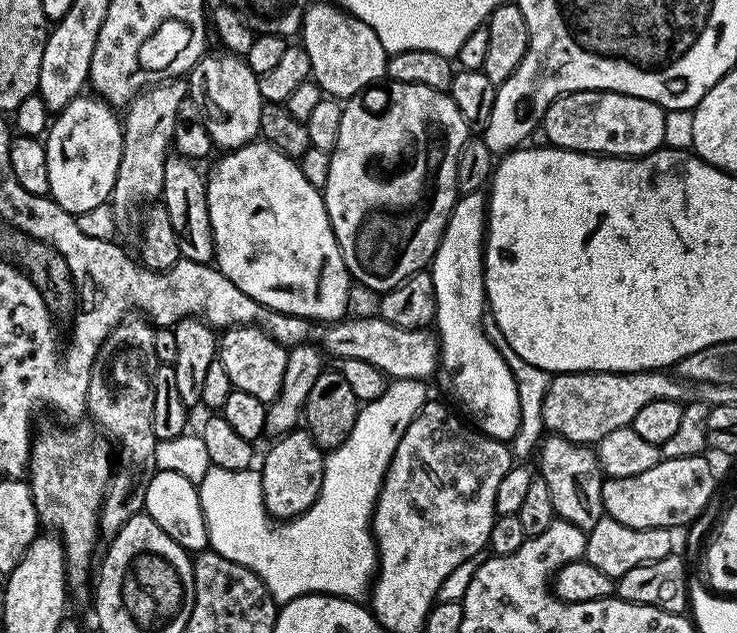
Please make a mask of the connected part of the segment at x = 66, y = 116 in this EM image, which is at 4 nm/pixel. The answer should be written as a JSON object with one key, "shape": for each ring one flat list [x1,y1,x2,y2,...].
{"shape":[[92,94,74,97,60,112,55,113,47,129,48,167,52,178,51,199,62,210,79,214,94,206,109,203,112,187,122,158,124,129,117,109]]}

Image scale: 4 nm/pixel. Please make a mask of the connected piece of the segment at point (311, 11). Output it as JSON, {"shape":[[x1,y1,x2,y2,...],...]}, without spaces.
{"shape":[[309,3,299,35,304,36,302,46,310,54,311,79,325,97,346,102,364,88,385,79,390,53,378,42,378,34,335,3]]}

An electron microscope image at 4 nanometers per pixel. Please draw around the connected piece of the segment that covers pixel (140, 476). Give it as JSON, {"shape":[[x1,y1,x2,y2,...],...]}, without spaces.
{"shape":[[125,318,105,338,94,358,86,412,91,423,115,447,116,444,120,447,120,456,118,452,100,507,100,534,104,538,116,536,122,525,130,522,130,518,144,512,146,486,158,470,155,464,157,438,154,434,152,385,158,367,154,354,155,333,156,328,147,319]]}

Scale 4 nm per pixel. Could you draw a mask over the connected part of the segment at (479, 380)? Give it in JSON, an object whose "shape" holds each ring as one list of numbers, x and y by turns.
{"shape":[[463,193,452,208,430,265,436,295,434,332,440,346,438,380,452,395,451,403,479,431,495,440,511,442,519,430,518,386,501,349,483,332,482,316,486,311,484,241,487,227,488,202,485,193]]}

